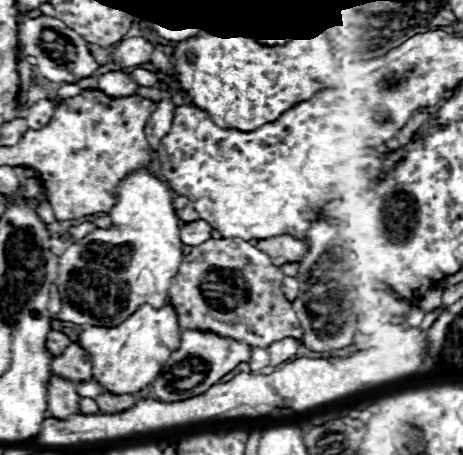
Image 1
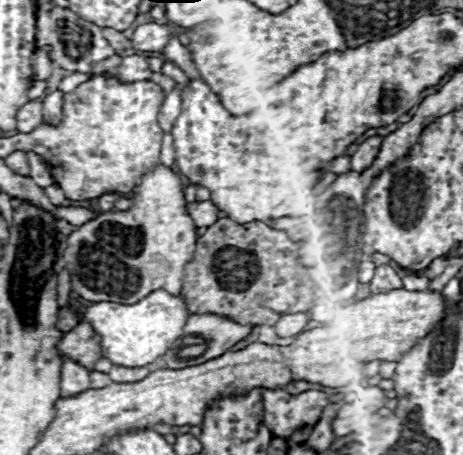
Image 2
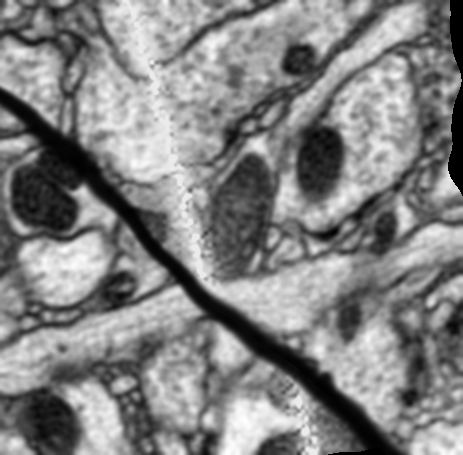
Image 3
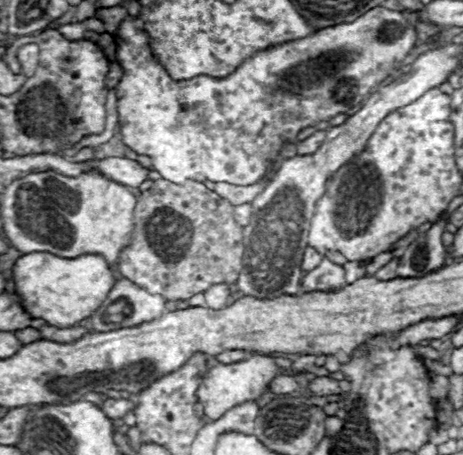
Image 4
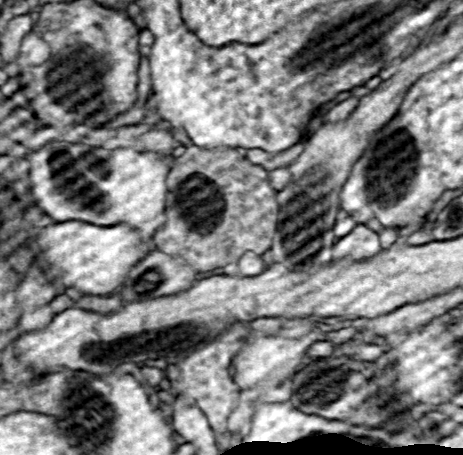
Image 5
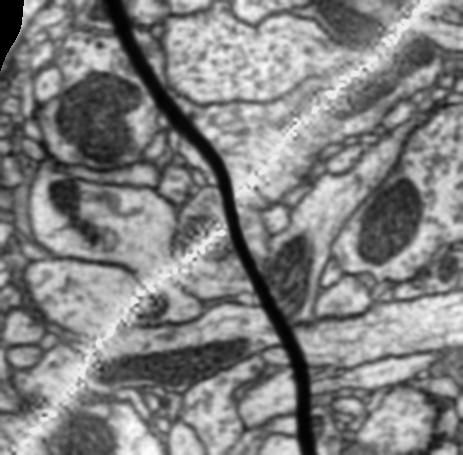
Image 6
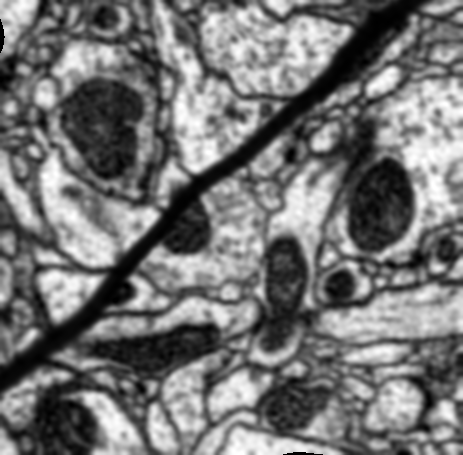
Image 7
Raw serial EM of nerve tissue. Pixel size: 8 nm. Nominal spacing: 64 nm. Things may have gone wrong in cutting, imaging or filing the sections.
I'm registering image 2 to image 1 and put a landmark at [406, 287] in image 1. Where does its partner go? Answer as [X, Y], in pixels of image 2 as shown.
[413, 259]

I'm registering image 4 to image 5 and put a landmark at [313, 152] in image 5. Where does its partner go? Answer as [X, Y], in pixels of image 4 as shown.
[279, 187]

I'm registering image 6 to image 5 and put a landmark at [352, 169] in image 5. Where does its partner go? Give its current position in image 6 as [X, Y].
[351, 215]

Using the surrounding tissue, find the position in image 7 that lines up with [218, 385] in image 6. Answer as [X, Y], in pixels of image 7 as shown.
[189, 372]

